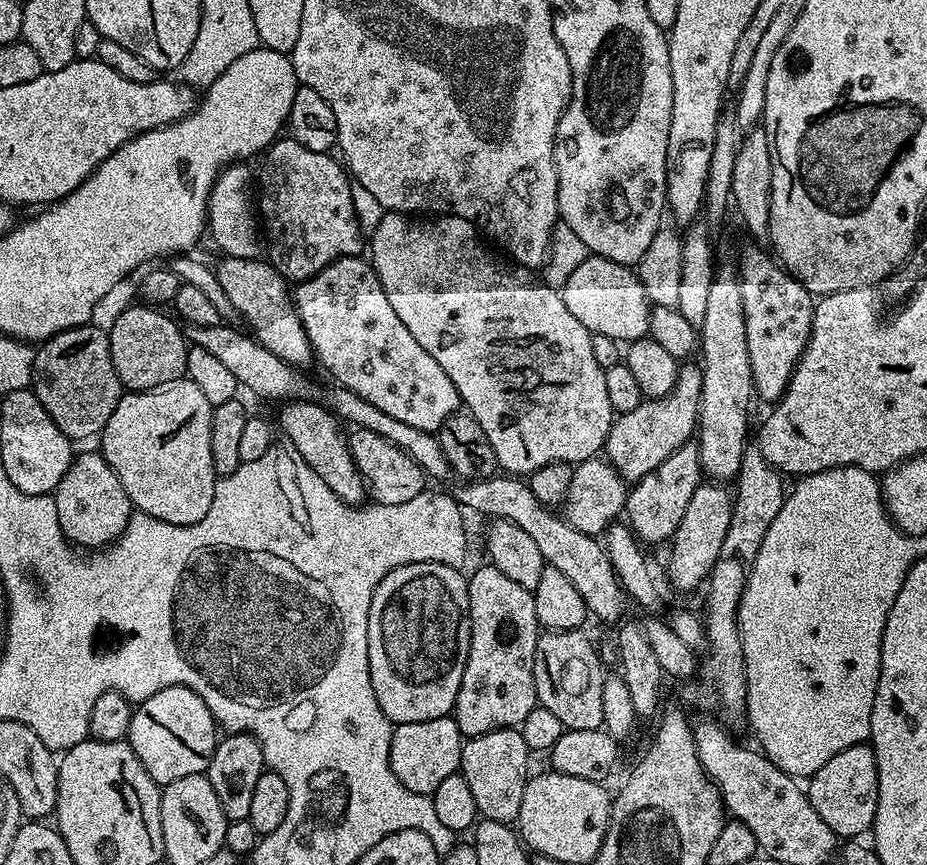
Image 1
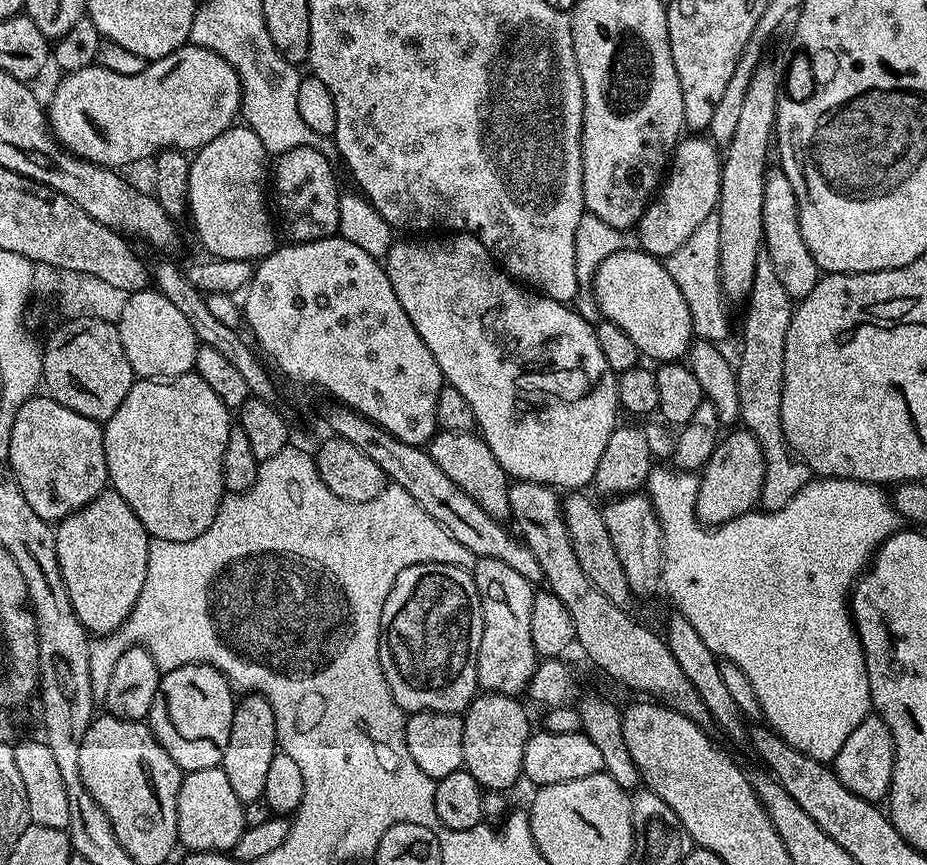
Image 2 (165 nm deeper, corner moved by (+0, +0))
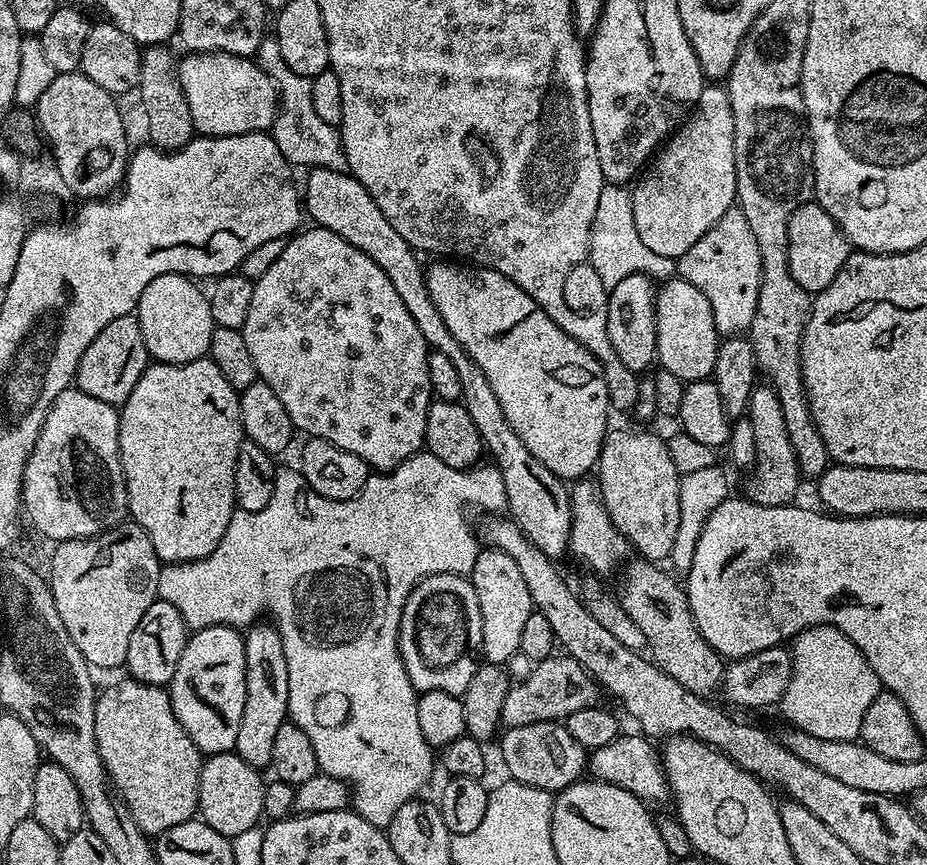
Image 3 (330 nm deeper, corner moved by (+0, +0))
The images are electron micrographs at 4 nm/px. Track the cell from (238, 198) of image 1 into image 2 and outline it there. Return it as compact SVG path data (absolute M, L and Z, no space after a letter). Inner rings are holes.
M247 126L227 128L222 134L218 134L218 138L214 138L214 142L202 146L191 157L187 215L190 219L192 218L192 228L196 231L196 236L200 239L201 246L209 252L205 252L209 257L217 260L251 260L259 262L264 257L269 256L271 252L275 252L278 247L278 241L276 241L276 232L272 229L272 216L268 213L268 204L270 208L270 154L262 146L262 138L258 138L258 134L254 134L252 128Z

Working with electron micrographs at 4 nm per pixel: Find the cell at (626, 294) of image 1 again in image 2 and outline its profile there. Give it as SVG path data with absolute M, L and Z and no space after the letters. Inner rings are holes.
M625 246L610 254L596 271L595 296L604 315L601 317L626 330L641 357L649 356L655 362L680 362L689 355L694 343L690 306L657 257L636 246Z

